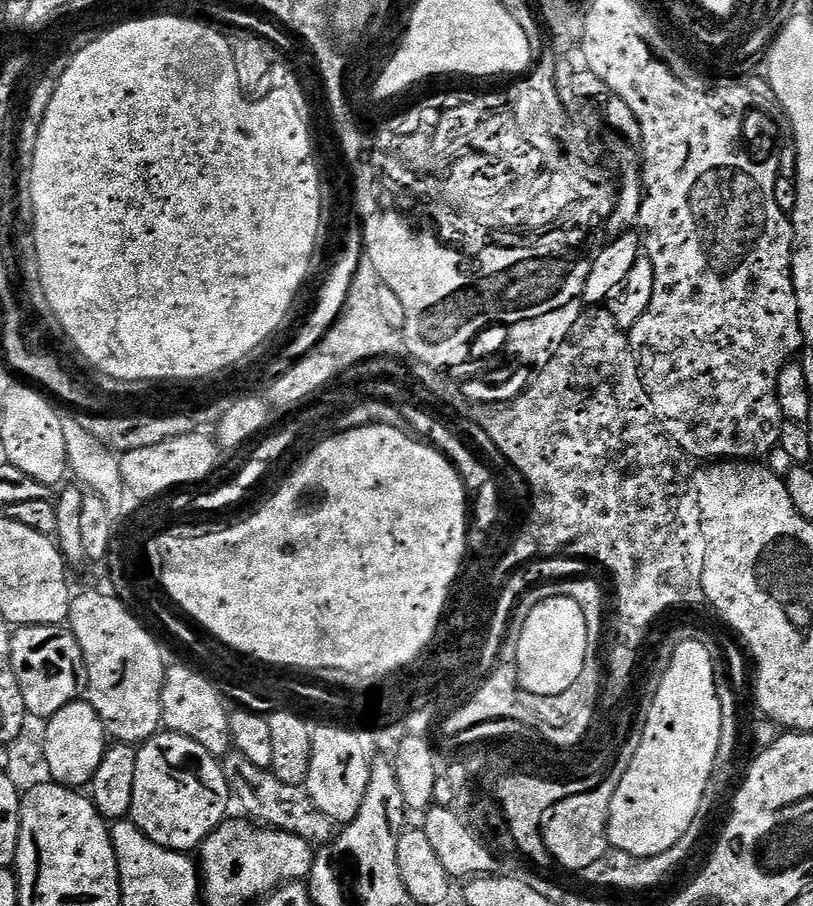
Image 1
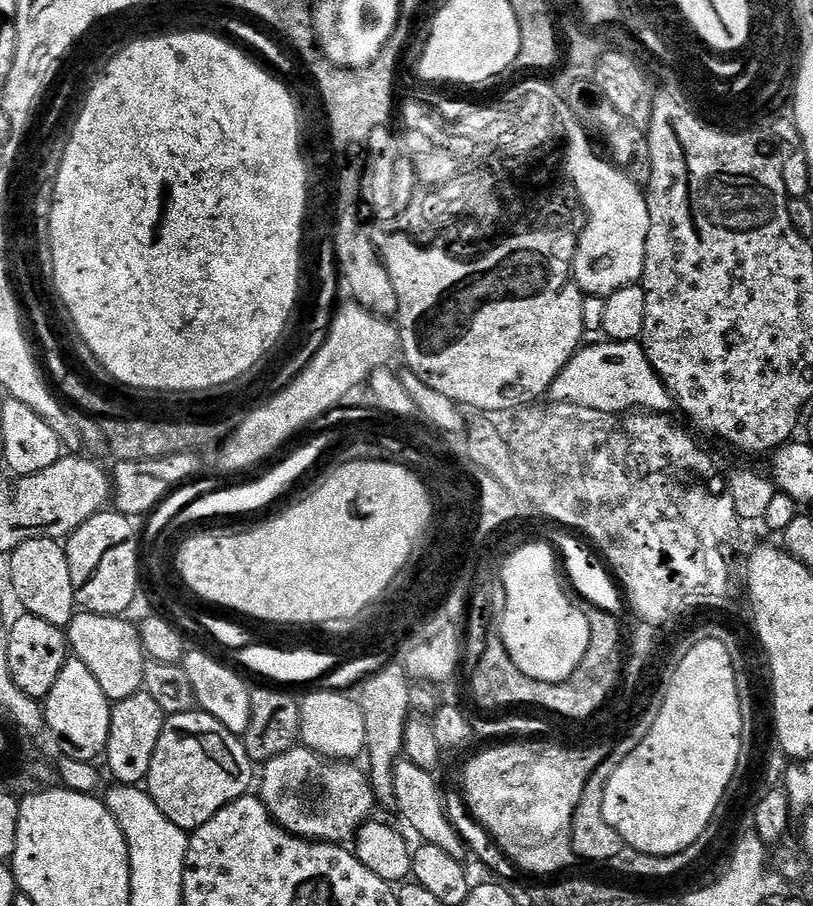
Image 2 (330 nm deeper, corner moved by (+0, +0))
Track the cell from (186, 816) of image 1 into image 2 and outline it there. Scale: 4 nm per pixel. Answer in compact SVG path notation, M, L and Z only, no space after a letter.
M201 710L183 712L177 716L168 716L165 719L162 738L158 738L158 746L154 746L154 758L150 761L146 791L151 796L152 801L158 806L158 810L162 810L162 814L166 814L166 818L170 818L170 822L174 822L174 826L185 830L195 830L201 828L206 822L210 822L210 818L214 818L214 814L218 814L218 810L222 810L228 804L233 804L238 797L249 795L251 788L248 787L251 784L253 787L254 784L254 776L252 780L252 768L254 768L254 761L246 754L243 739L239 735L231 733L222 722L212 717L209 713Z

